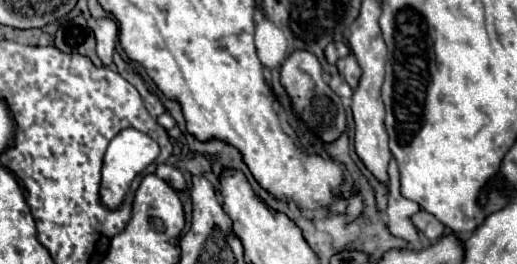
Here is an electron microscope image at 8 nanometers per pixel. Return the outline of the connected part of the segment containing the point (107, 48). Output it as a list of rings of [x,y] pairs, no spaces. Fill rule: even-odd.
[[[97,19],[93,31],[97,39],[97,55],[103,61],[103,65],[109,65],[117,45],[117,25],[113,19]]]

